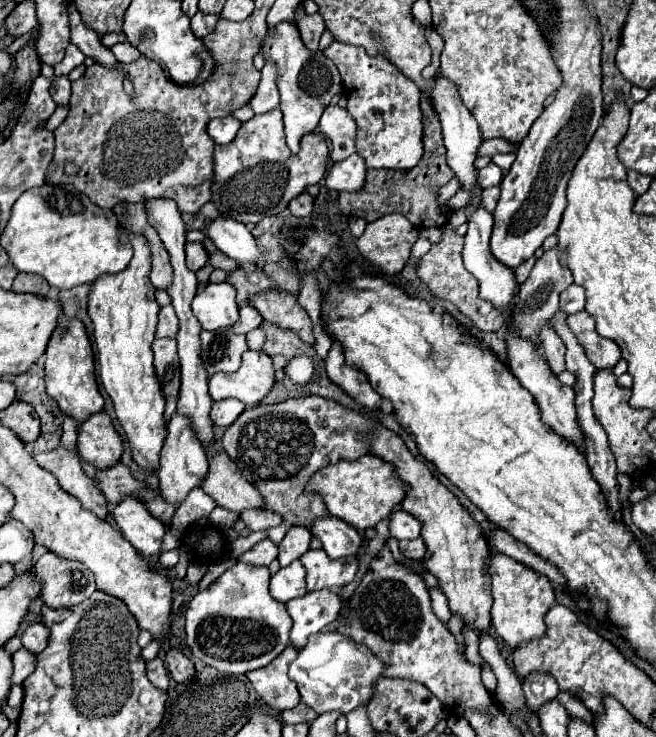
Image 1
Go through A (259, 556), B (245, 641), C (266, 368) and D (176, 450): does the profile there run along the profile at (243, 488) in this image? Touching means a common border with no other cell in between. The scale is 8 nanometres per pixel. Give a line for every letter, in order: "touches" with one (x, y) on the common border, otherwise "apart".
A: apart
B: apart
C: apart
D: touches (205, 473)

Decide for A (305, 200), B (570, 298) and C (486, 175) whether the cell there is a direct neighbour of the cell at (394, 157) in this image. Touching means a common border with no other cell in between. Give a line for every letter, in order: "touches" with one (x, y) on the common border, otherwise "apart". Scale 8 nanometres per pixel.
A: apart
B: apart
C: apart

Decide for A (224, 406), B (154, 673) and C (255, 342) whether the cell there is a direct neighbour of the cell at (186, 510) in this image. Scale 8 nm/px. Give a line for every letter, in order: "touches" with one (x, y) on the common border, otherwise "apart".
A: apart
B: apart
C: apart

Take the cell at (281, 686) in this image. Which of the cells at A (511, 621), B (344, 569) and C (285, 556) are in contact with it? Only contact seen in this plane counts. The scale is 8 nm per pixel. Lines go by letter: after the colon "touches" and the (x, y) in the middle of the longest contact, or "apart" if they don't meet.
A: apart
B: apart
C: apart

